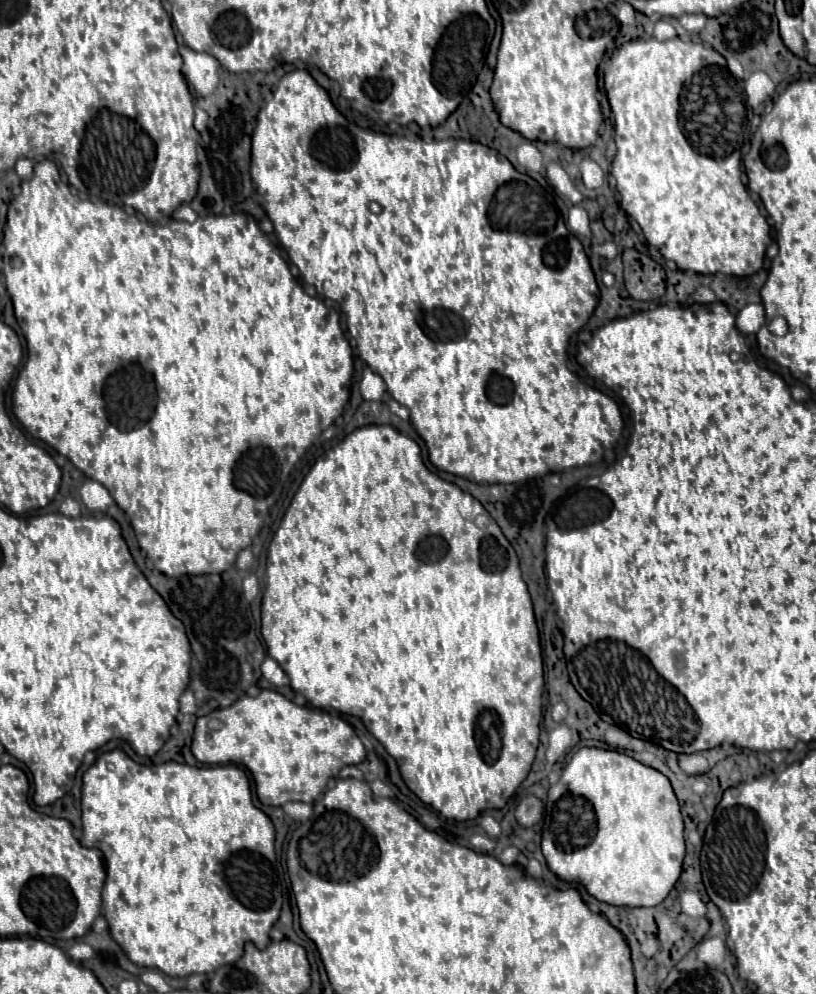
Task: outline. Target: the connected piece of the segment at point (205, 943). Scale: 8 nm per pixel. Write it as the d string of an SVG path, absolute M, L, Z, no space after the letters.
M109 751L109 753L103 753L85 773L83 773L83 789L81 789L81 821L83 821L83 837L81 837L81 845L83 847L95 847L103 853L105 857L105 867L107 867L107 879L105 879L105 887L103 887L103 915L109 923L109 931L111 931L111 937L121 945L121 949L125 951L125 955L129 957L129 961L133 961L135 965L139 967L153 967L153 969L159 969L163 971L165 975L169 977L187 977L187 975L193 975L193 973L213 973L217 967L221 965L229 965L229 963L235 963L241 955L243 955L243 945L247 941L255 943L257 949L265 949L269 945L269 929L271 925L279 919L279 911L281 911L281 891L279 887L273 883L273 863L275 863L275 847L273 847L273 841L275 841L275 829L273 829L273 823L271 819L259 811L253 801L251 801L251 789L249 789L249 779L245 775L243 769L235 767L235 765L219 765L219 767L189 767L189 765L181 765L181 763L175 763L175 761L169 761L169 763L163 763L163 765L157 765L157 767L143 767L143 765L137 765L135 761L131 761L123 751Z

